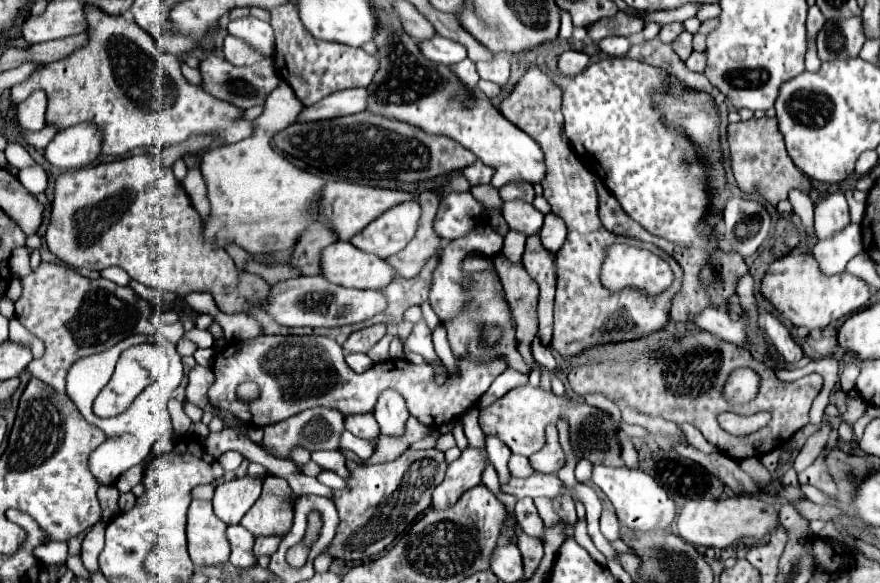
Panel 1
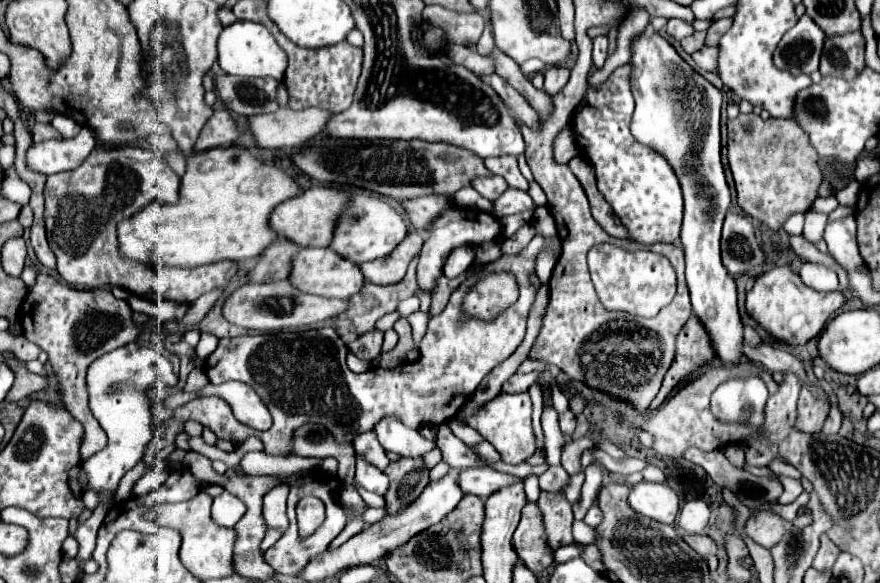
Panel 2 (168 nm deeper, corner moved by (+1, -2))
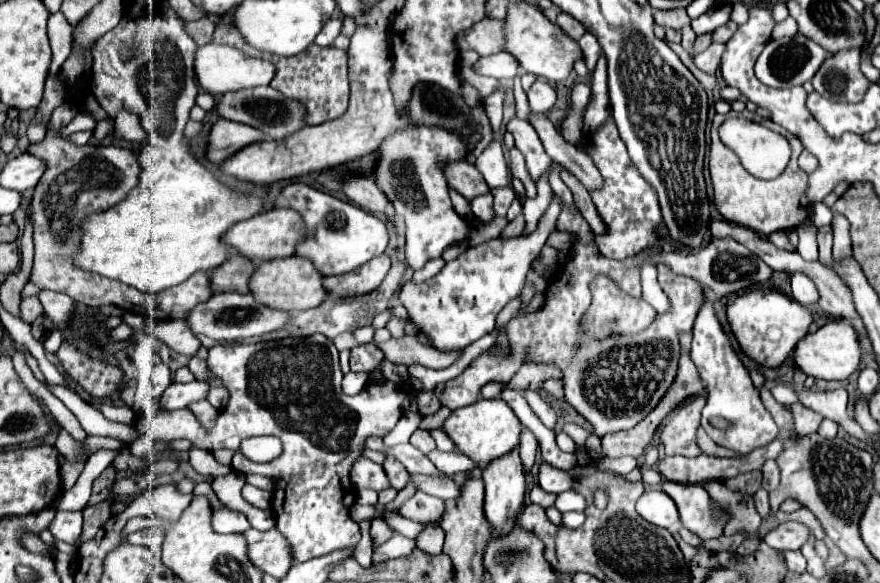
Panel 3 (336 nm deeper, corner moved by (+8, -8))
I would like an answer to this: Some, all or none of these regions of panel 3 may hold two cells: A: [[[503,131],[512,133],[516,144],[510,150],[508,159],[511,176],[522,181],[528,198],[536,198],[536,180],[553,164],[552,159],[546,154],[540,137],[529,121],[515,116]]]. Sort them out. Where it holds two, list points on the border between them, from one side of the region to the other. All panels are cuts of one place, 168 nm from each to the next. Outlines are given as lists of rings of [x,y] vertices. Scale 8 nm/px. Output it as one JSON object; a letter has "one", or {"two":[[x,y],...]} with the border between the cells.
{"A":{"two":[[516,146],[523,156],[528,174],[535,182]]}}

